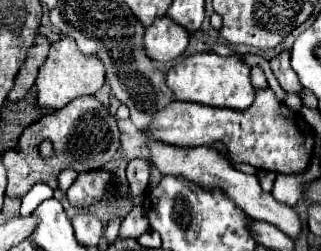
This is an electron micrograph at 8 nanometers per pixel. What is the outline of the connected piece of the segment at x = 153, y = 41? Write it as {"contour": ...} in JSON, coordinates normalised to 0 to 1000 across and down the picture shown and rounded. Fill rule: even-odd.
{"contour":[[[486,72],[449,127],[449,199],[474,239],[530,247],[579,199],[586,151],[592,135],[530,72]]]}

